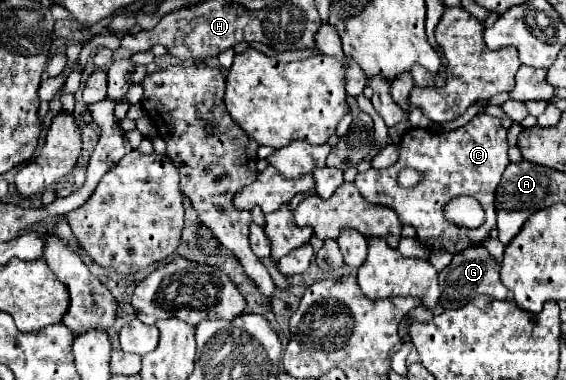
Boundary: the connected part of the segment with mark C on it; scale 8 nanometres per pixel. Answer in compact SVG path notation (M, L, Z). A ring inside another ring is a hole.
M475 115L465 127L437 133L427 129L409 129L401 139L401 155L399 161L387 169L369 169L359 173L355 185L361 195L375 205L391 207L403 225L413 225L417 229L417 237L429 249L447 249L451 253L459 253L469 245L477 245L489 237L489 231L496 227L495 194L501 181L501 175L509 163L507 157L507 131L497 117ZM403 169L417 169L423 179L415 187L401 187L397 177ZM469 195L475 197L483 211L485 223L481 229L461 229L449 219L445 219L445 203L453 197Z

